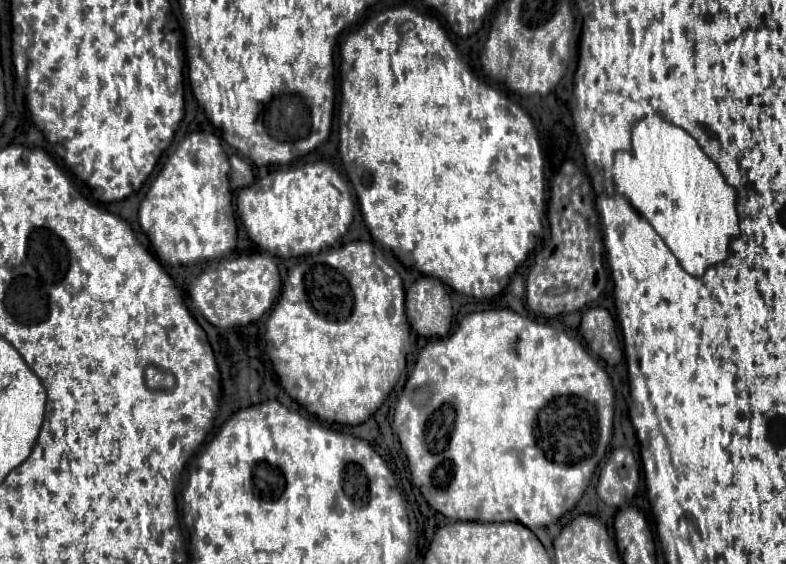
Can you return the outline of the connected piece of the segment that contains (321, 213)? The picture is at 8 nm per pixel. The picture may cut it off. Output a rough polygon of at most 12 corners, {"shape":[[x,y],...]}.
{"shape":[[321,160],[238,193],[254,243],[288,259],[352,223],[348,181]]}

